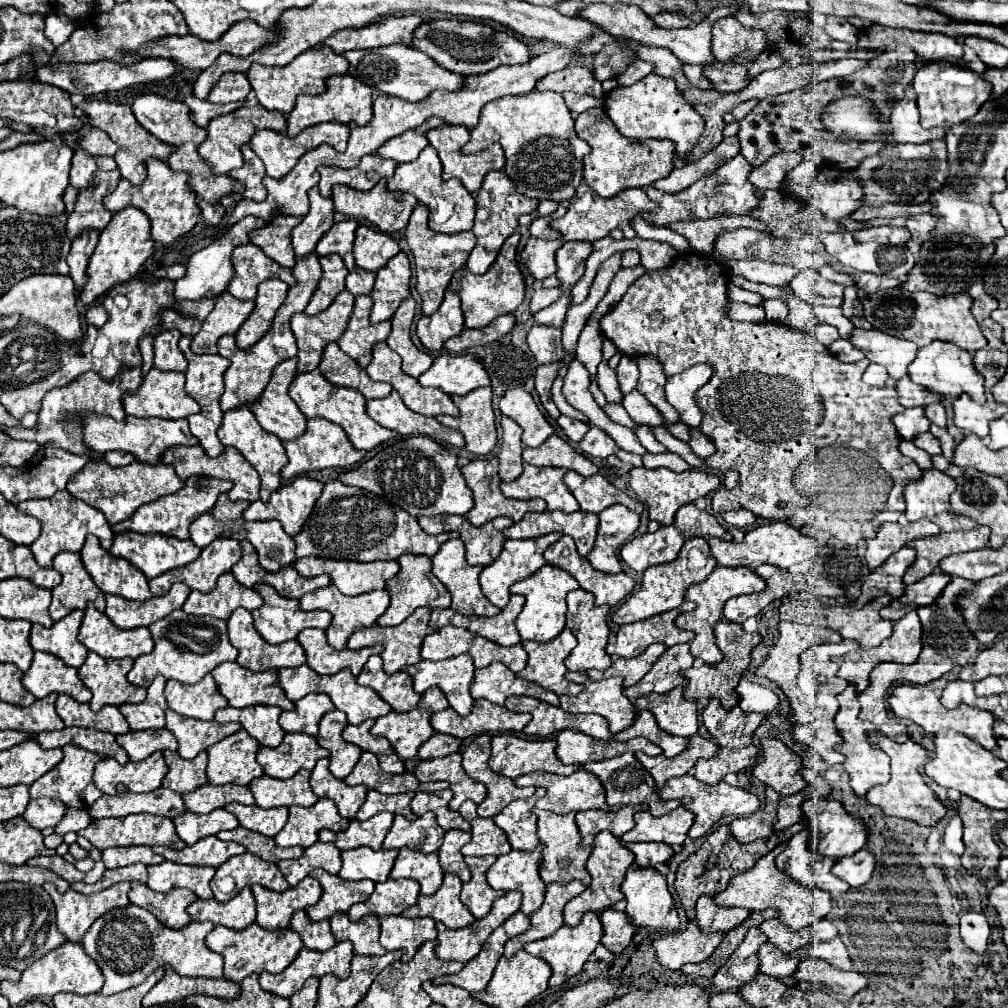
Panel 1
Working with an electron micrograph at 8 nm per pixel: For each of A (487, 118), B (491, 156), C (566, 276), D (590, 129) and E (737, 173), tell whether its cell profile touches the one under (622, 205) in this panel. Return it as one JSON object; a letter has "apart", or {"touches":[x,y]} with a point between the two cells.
{"A":{"touches":[575,192]},"B":"apart","C":{"touches":[578,240]},"D":{"touches":[615,194]},"E":{"touches":[652,200]}}

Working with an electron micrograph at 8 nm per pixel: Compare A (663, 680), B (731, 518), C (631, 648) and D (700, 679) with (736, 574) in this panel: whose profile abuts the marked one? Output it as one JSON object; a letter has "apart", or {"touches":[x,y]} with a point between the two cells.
{"A":{"touches":[690,650]},"B":"apart","C":{"touches":[682,613]},"D":{"touches":[716,644]}}

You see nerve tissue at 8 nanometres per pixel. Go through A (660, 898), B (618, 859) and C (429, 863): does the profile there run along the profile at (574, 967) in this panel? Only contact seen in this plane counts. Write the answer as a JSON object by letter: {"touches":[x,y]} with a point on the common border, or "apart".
{"A":"apart","B":{"touches":[580,919]},"C":"apart"}

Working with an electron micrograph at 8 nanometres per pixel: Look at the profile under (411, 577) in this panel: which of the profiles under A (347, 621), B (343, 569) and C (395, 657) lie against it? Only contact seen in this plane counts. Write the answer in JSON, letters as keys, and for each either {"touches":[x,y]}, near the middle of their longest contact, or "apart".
{"A":{"touches":[387,606]},"B":{"touches":[394,575]},"C":{"touches":[405,620]}}

